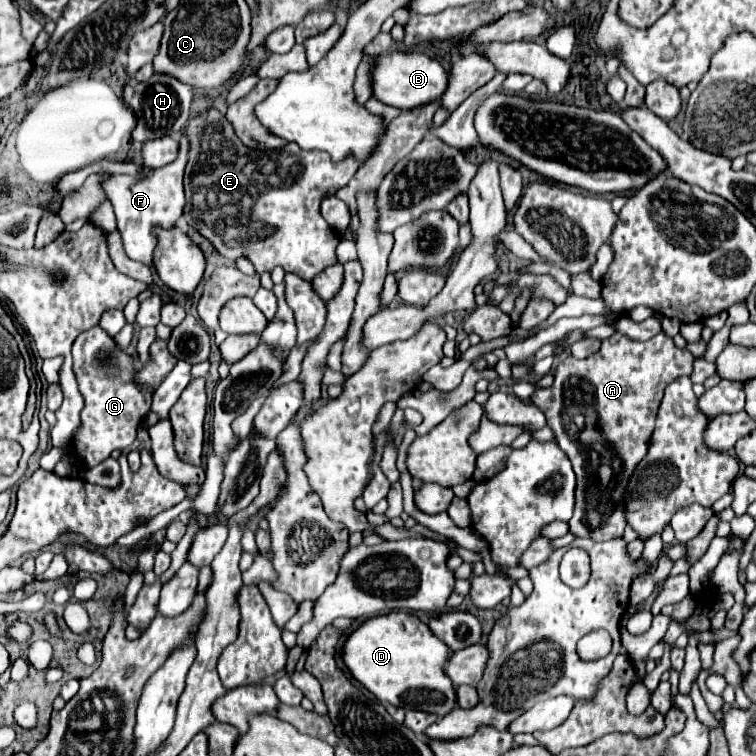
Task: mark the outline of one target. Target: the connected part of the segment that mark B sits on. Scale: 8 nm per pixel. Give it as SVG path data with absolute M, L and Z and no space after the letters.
M393 50L377 58L377 66L373 72L373 96L389 106L401 110L415 110L427 102L441 100L443 92L447 90L447 76L447 70L423 52Z

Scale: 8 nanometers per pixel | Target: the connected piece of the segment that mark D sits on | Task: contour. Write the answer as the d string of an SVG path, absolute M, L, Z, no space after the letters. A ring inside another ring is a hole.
M391 612L369 618L361 624L343 646L343 660L351 676L371 690L381 702L389 702L399 708L415 708L437 718L457 708L455 686L445 676L445 664L451 658L451 650L439 640L425 622L407 612ZM409 620L413 630L407 628Z

